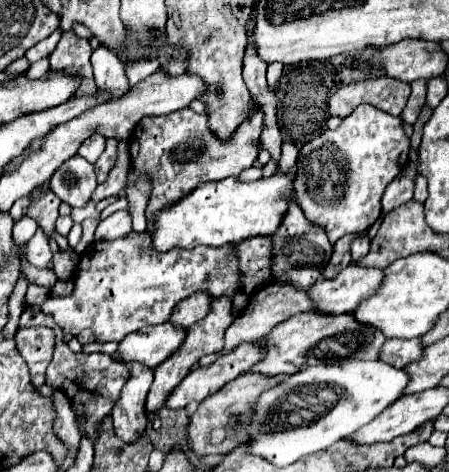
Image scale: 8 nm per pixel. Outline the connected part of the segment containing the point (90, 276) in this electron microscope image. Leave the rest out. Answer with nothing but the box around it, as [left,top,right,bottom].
[42,233,242,341]

